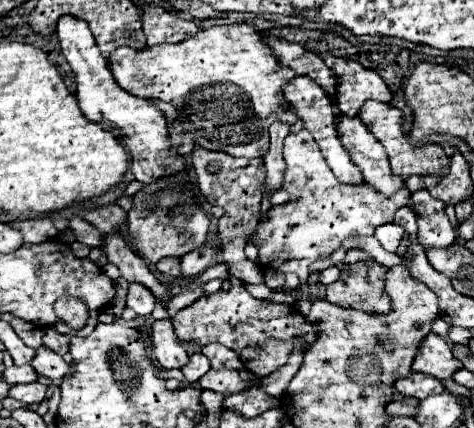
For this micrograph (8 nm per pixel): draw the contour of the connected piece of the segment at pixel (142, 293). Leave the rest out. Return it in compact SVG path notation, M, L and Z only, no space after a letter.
M130 284L126 306L132 308L138 316L150 316L152 310L154 310L154 306L156 306L156 298L142 284Z

